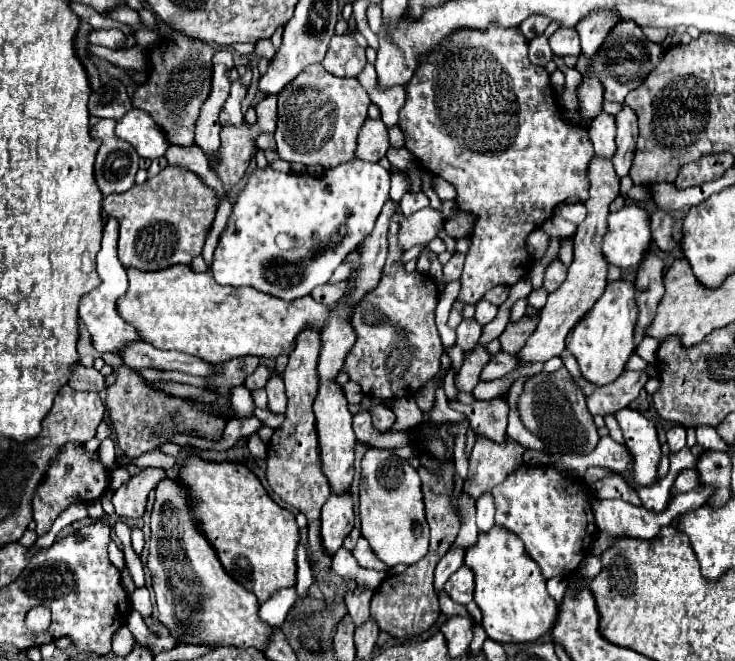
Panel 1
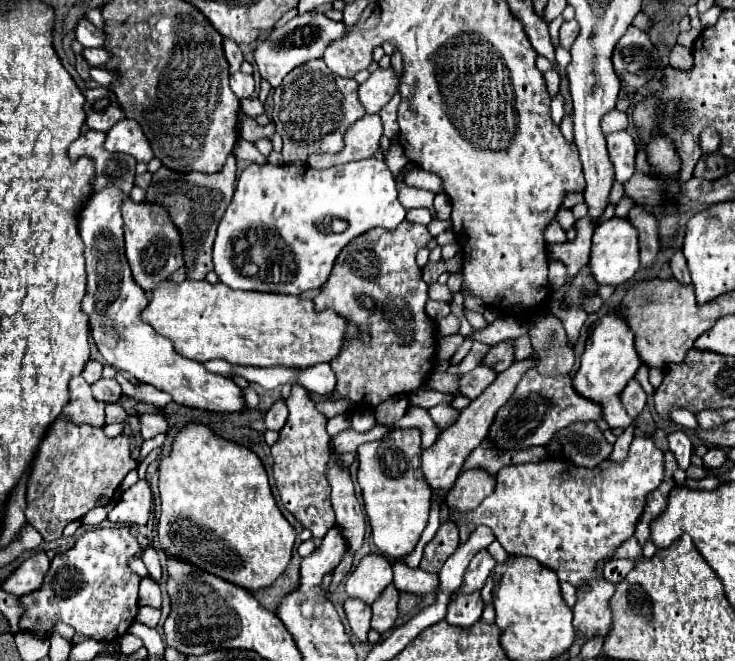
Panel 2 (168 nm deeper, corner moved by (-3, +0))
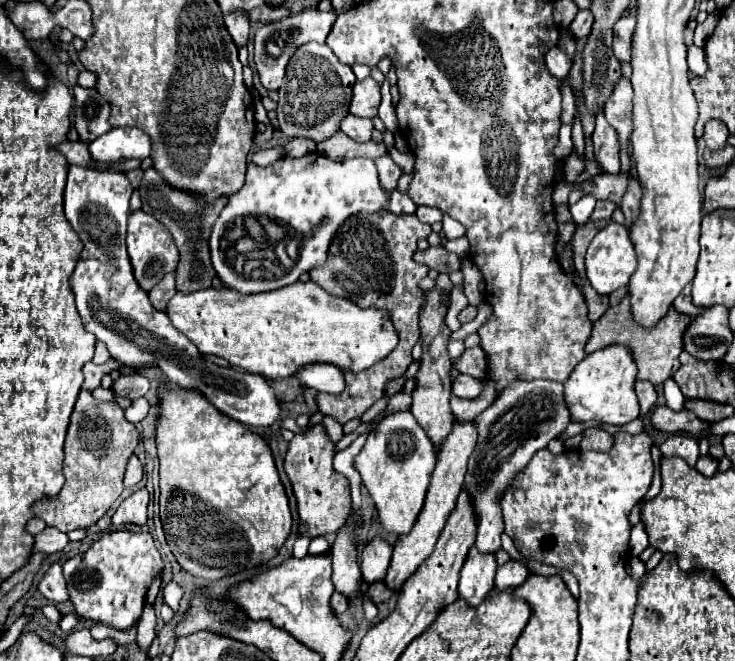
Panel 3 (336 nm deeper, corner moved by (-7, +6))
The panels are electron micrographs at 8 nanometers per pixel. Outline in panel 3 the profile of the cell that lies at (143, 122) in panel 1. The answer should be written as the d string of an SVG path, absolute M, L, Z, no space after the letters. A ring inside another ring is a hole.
M118 127L96 137L88 145L90 157L100 163L114 163L120 159L150 157L150 137L136 127Z

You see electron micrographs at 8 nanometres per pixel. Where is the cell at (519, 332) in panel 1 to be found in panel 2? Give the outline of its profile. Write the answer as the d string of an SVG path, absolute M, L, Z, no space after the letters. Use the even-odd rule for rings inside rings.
M508 339L508 341L502 341L502 343L494 345L494 347L488 351L488 355L484 357L482 363L494 367L496 373L502 373L504 369L508 369L508 367L512 365L512 361L514 361L514 345L512 345L512 341Z

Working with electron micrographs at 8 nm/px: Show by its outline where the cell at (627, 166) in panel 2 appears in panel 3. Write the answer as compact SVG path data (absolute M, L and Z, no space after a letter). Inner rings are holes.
M604 111L596 115L596 129L592 135L594 143L594 157L604 173L618 173L620 171L620 143L616 131L608 125Z

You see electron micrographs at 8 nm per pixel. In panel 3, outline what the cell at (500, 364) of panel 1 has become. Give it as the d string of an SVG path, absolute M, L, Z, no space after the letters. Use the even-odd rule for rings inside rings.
M458 375L452 383L452 393L460 399L476 399L482 393L484 383L480 379L468 377L468 375Z

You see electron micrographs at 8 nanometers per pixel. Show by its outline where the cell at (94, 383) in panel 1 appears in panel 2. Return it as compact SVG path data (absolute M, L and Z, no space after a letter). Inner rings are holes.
M98 379L94 385L92 385L92 395L98 399L98 401L106 401L106 403L116 403L122 395L122 389L118 385L116 379Z

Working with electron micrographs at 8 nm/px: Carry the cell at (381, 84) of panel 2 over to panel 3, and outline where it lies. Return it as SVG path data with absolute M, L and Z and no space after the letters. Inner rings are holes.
M372 77L364 81L356 81L354 91L352 91L352 101L350 101L350 115L358 117L376 117L378 115L378 105L380 105L380 85L372 81Z

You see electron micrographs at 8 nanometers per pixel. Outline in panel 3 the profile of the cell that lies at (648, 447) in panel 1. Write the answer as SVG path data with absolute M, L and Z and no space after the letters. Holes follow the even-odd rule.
M610 345L608 349L600 349L592 355L586 355L564 383L564 399L570 411L570 421L600 421L622 427L638 419L640 407L634 393L634 381L636 365L632 361L632 353L628 353L624 345Z

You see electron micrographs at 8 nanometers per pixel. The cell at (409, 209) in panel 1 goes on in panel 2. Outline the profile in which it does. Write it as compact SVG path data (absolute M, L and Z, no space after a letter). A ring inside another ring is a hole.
M426 207L408 209L406 221L410 221L410 223L420 223L420 225L428 225L428 223L430 223L430 209L426 209Z

